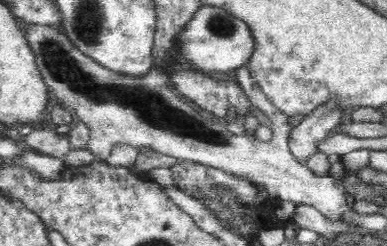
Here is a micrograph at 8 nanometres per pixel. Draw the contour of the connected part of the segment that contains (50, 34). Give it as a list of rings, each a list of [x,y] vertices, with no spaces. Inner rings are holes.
[[[42,24],[22,25],[27,29],[24,37],[27,38],[28,45],[31,46],[35,61],[44,82],[52,91],[53,96],[65,108],[71,110],[75,115],[76,121],[81,121],[90,129],[90,138],[87,143],[87,149],[91,154],[95,154],[101,162],[106,162],[111,154],[112,147],[117,144],[133,145],[133,147],[148,147],[155,151],[170,155],[171,158],[179,157],[179,160],[189,159],[189,162],[195,161],[199,165],[211,165],[215,169],[230,173],[231,175],[241,175],[247,177],[254,183],[265,185],[269,195],[281,197],[281,200],[294,201],[297,204],[311,205],[321,212],[331,221],[343,220],[343,215],[353,209],[354,197],[351,196],[343,186],[342,180],[333,178],[330,175],[315,175],[305,164],[301,164],[290,152],[288,146],[288,137],[290,129],[295,125],[290,125],[290,118],[280,109],[277,109],[263,93],[258,83],[251,77],[246,66],[238,67],[236,71],[237,81],[243,88],[249,100],[253,102],[254,107],[262,112],[266,123],[272,129],[272,138],[268,141],[261,141],[256,137],[245,137],[244,135],[234,135],[228,132],[225,125],[219,125],[219,122],[213,123],[205,119],[201,113],[191,109],[184,98],[180,98],[175,87],[170,83],[169,74],[163,69],[153,65],[151,71],[142,77],[135,77],[125,74],[117,74],[113,70],[107,69],[85,55],[75,44],[61,31],[59,27],[43,26]]]

